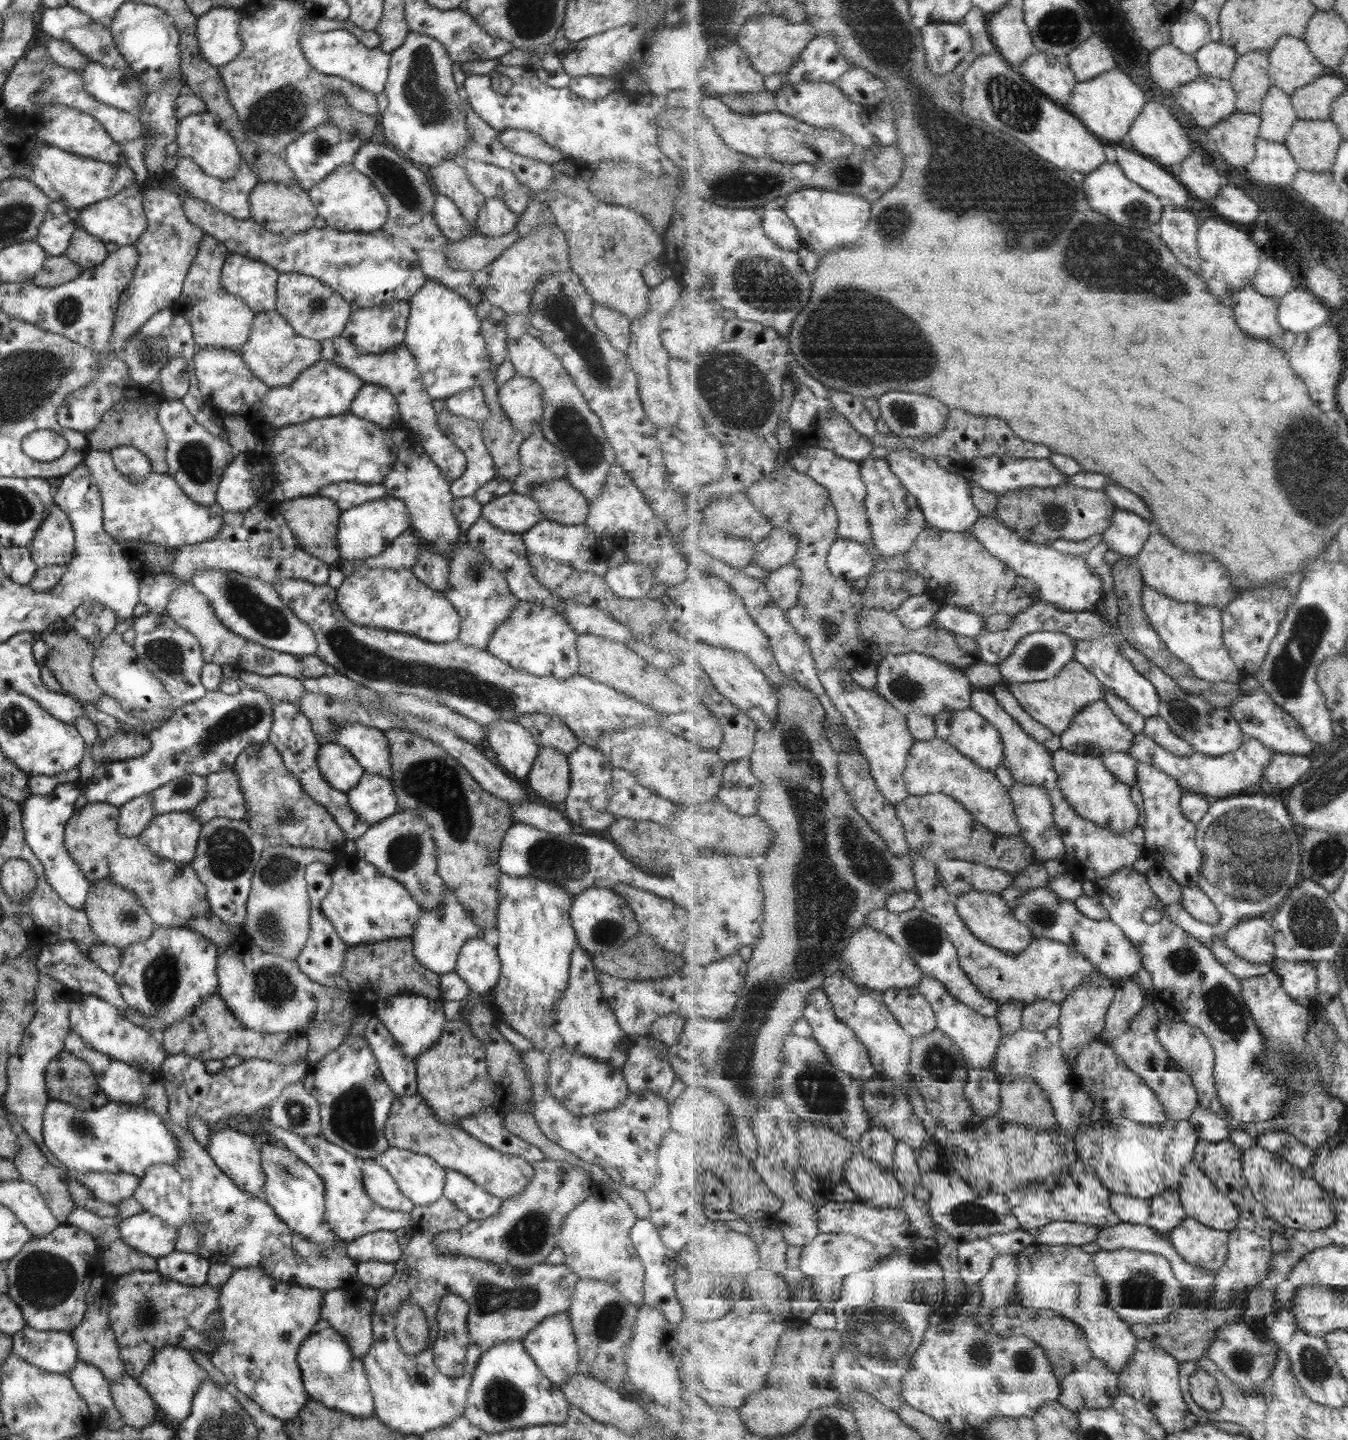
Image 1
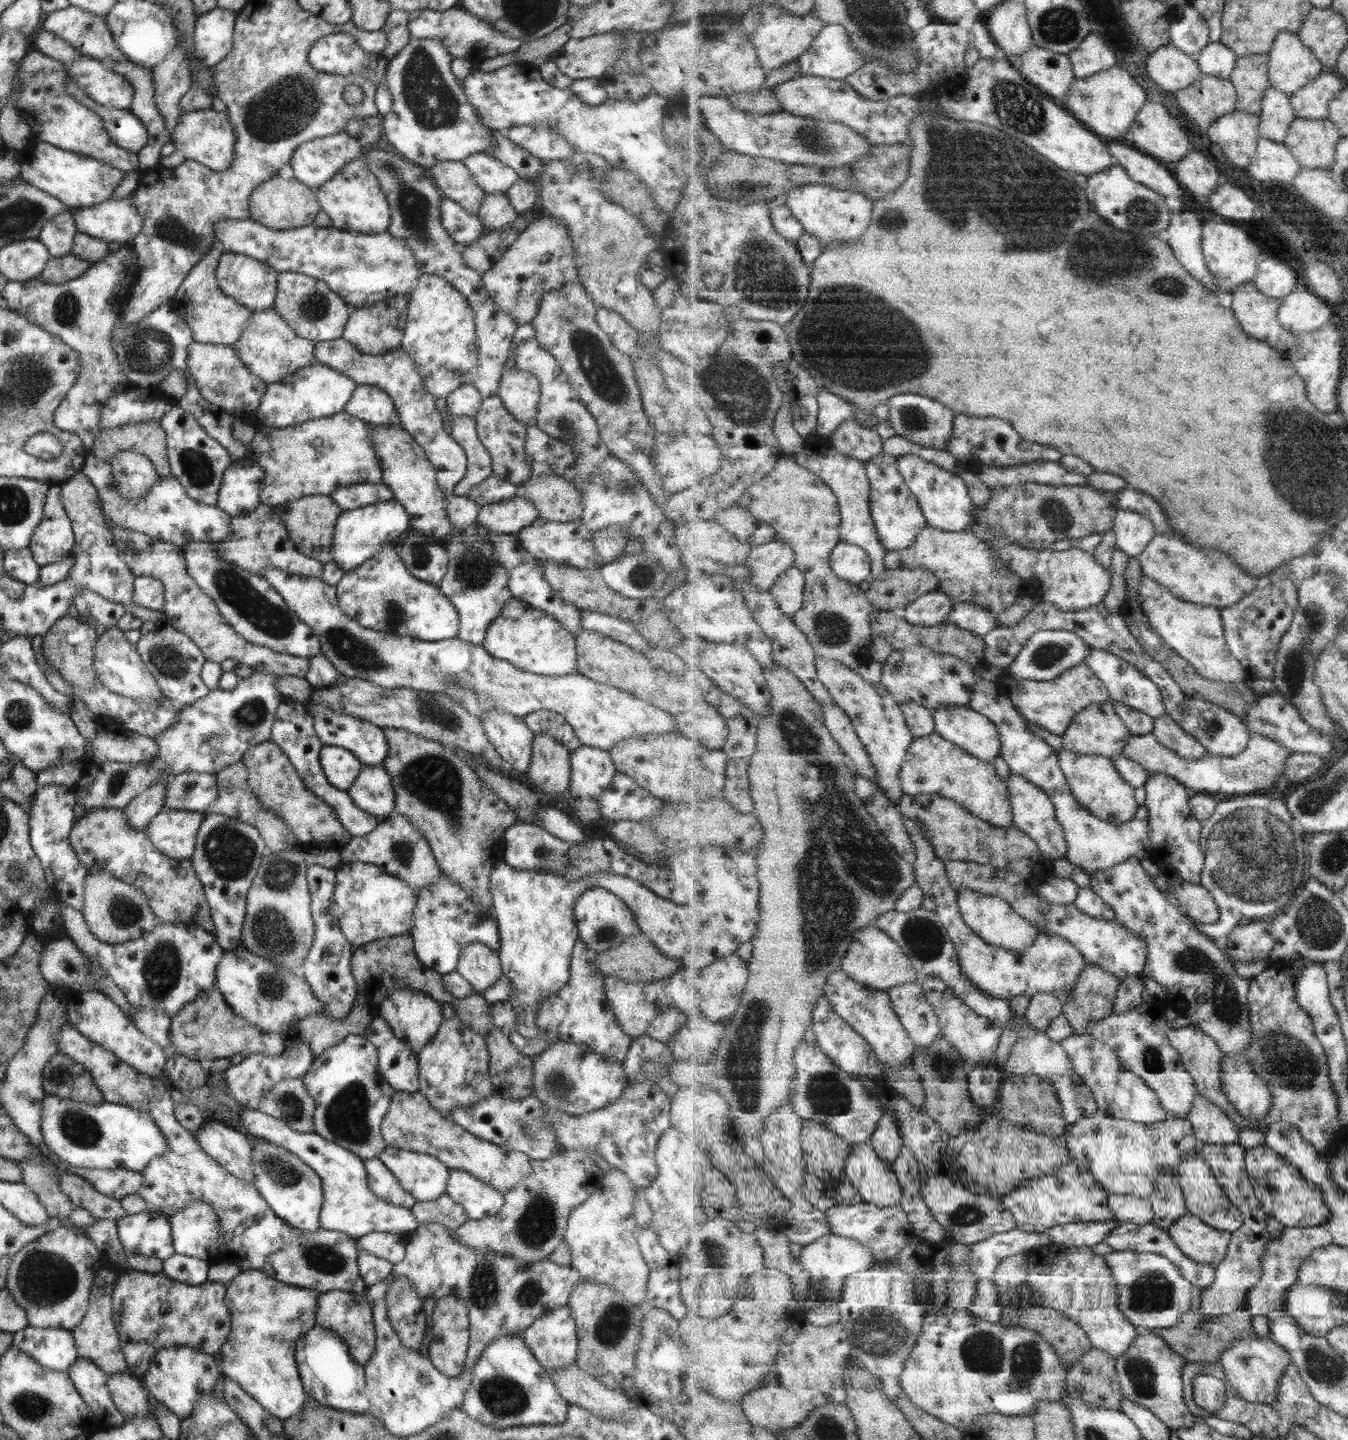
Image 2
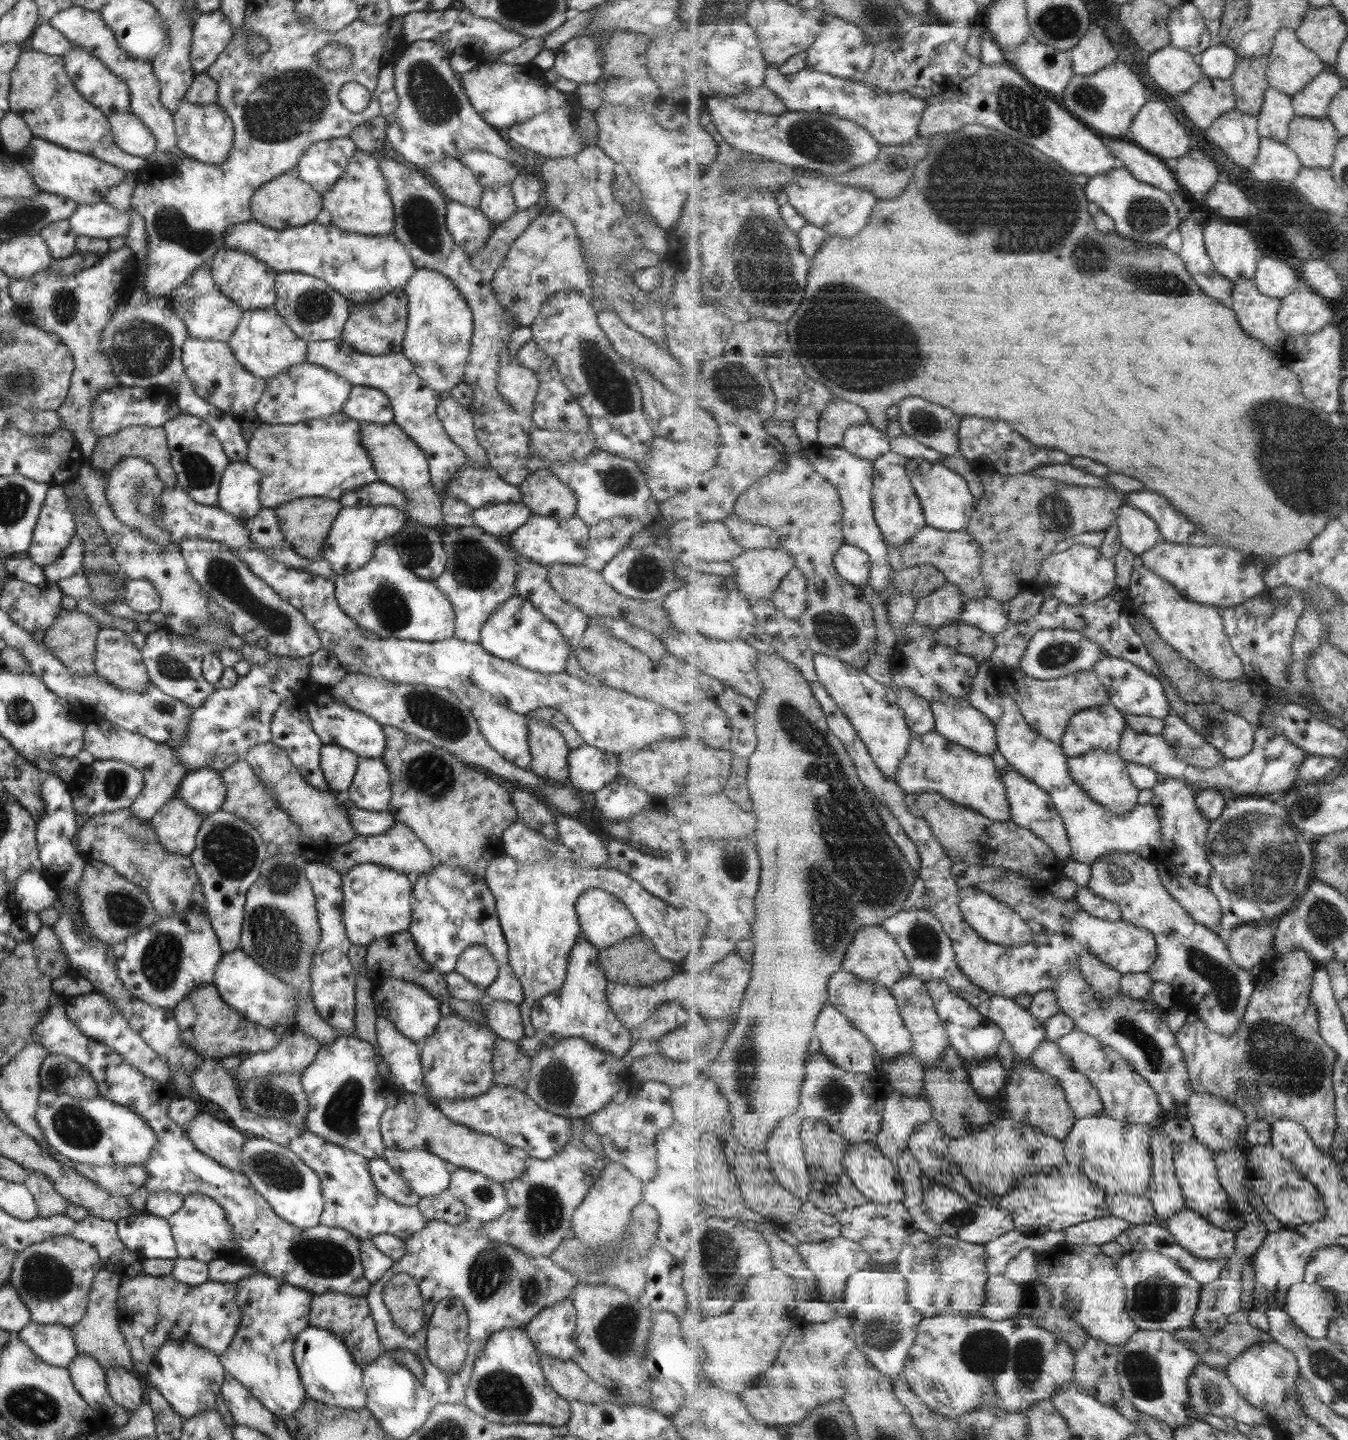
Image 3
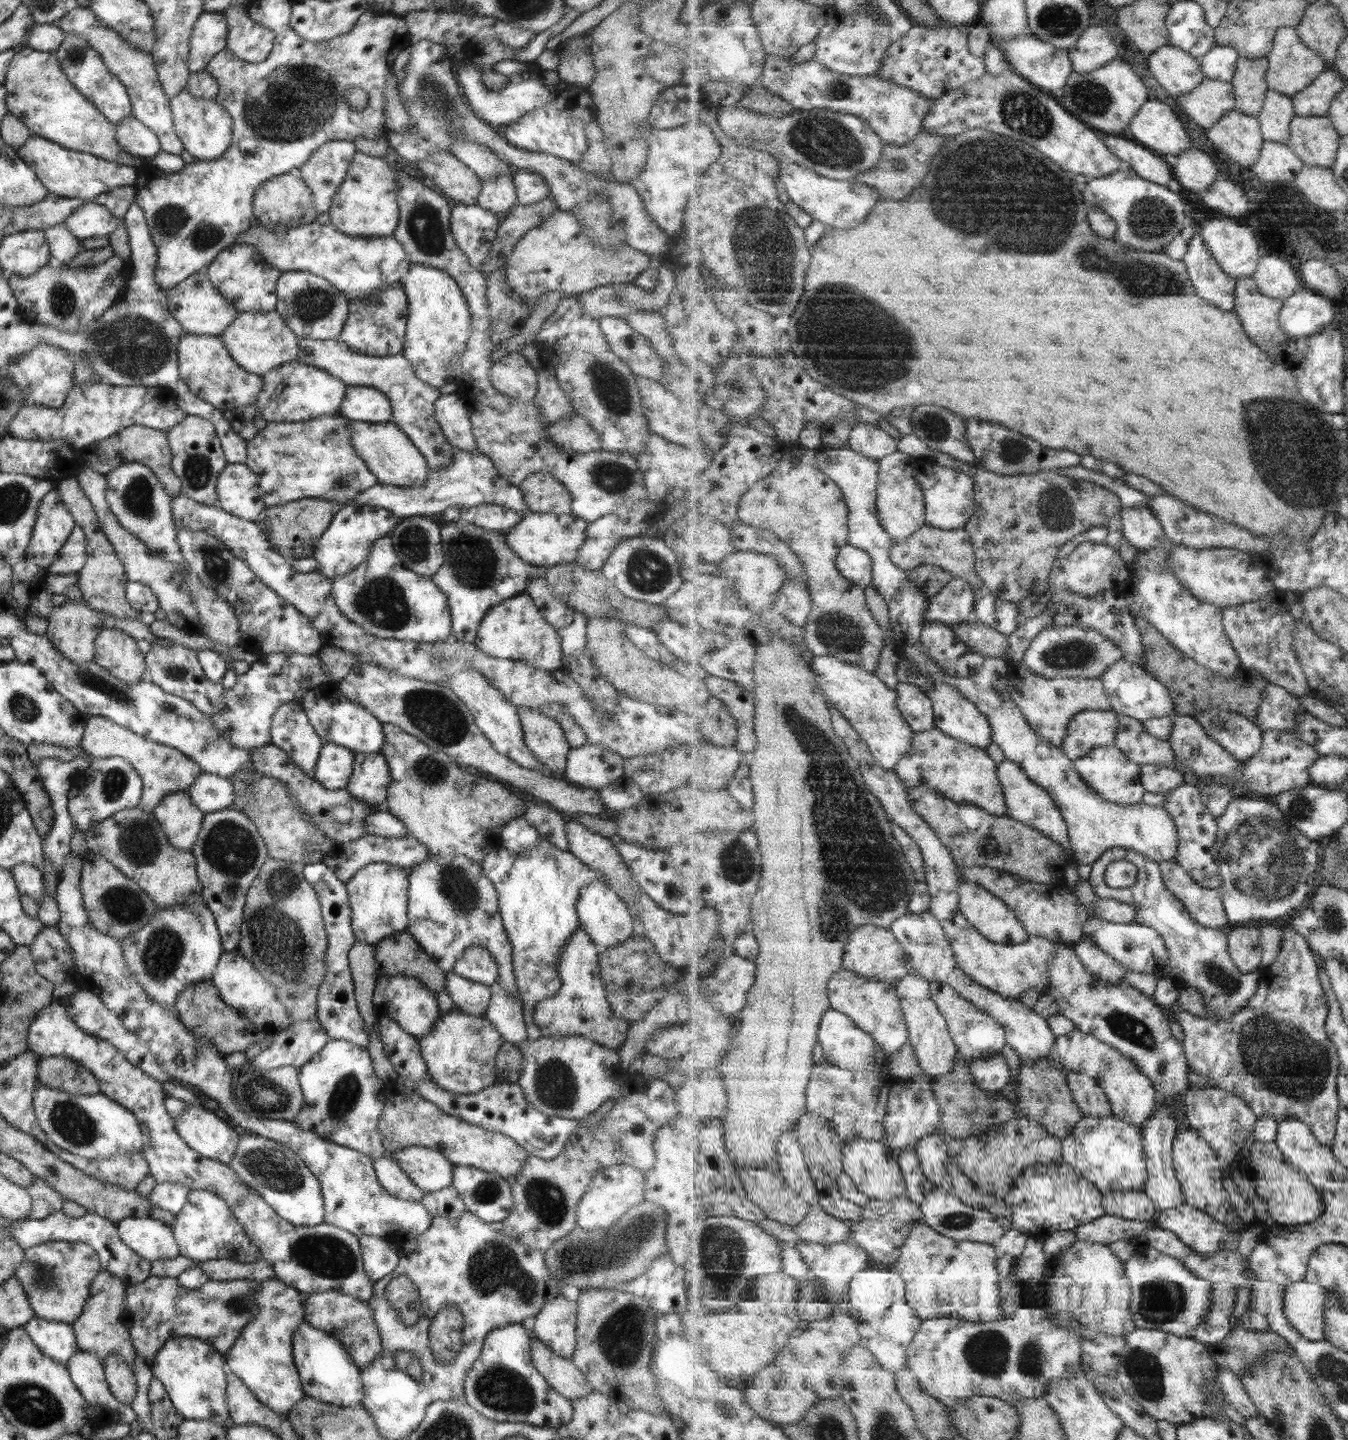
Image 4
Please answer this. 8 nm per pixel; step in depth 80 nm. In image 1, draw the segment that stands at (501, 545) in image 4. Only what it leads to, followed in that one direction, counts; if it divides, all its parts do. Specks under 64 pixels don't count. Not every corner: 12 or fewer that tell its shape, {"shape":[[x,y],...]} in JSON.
{"shape":[[461,542],[443,595],[457,640],[486,650],[518,600],[483,554]]}

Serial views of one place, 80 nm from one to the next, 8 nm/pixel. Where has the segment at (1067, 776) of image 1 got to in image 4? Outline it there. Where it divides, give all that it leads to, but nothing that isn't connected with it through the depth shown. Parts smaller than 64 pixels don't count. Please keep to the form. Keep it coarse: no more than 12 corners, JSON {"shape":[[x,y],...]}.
{"shape":[[1116,744],[1074,762],[1109,802],[1141,803],[1143,765]]}

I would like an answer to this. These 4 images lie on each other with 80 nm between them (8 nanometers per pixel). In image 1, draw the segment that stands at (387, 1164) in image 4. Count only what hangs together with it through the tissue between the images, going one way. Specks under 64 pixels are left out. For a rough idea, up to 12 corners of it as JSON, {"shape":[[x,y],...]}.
{"shape":[[373,1159],[359,1161],[364,1193],[381,1208],[408,1213],[411,1201]]}

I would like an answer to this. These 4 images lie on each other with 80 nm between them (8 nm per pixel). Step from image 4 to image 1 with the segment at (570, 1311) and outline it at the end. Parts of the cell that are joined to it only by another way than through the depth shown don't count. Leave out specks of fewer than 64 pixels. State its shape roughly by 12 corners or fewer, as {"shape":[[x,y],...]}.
{"shape":[[566,1316],[543,1318],[521,1340],[557,1387],[581,1370]]}

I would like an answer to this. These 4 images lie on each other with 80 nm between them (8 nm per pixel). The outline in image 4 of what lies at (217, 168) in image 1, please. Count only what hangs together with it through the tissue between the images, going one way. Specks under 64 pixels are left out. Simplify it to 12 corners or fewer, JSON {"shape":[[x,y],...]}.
{"shape":[[186,88],[168,101],[185,152],[217,160],[228,150],[231,117]]}

